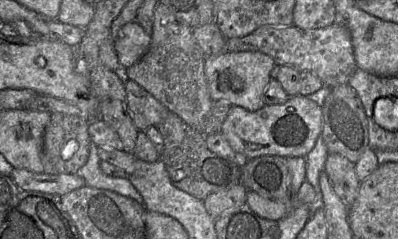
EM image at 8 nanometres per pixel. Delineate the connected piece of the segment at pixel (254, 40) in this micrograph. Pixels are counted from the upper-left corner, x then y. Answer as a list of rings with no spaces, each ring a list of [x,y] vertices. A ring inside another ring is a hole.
[[[338,21],[324,28],[308,30],[300,29],[296,26],[262,26],[246,36],[226,39],[226,49],[227,52],[262,52],[270,56],[277,65],[288,65],[298,70],[298,72],[308,71],[315,74],[327,87],[348,84],[349,78],[357,70],[351,34],[348,28]]]

